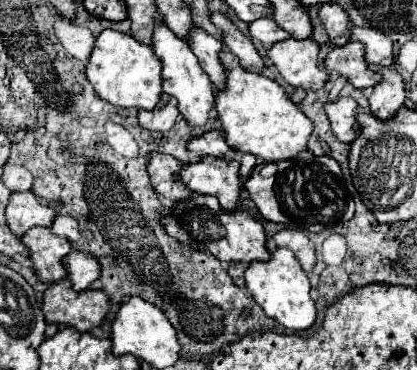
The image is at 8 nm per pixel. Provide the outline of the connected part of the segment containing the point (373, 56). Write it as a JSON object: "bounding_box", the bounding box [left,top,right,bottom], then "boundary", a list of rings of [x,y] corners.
{"bounding_box":[350,28,394,66],"boundary":[[[350,28],[350,40],[356,40],[364,46],[366,62],[380,64],[380,66],[392,66],[394,54],[392,54],[392,40],[374,28]]]}

